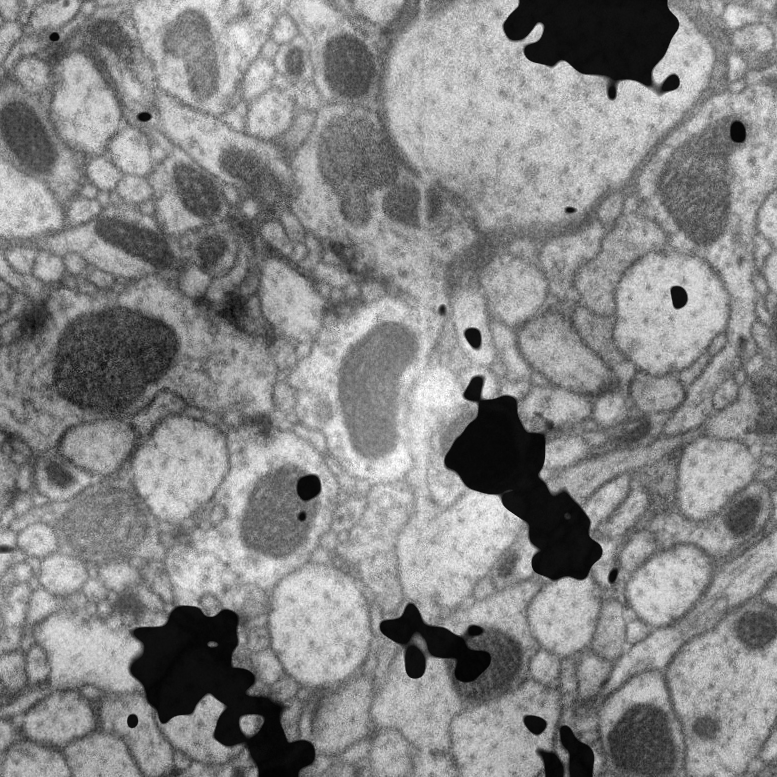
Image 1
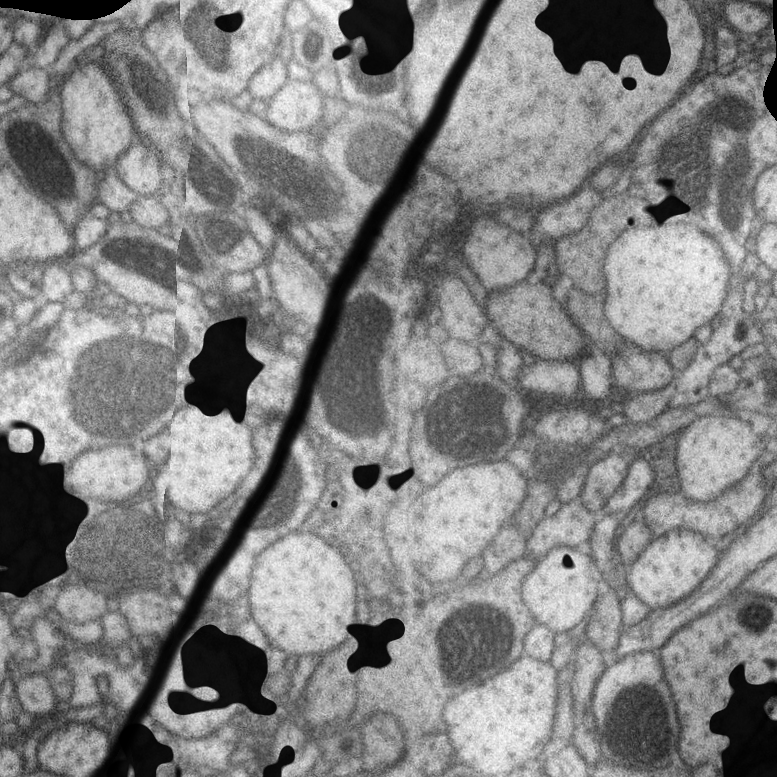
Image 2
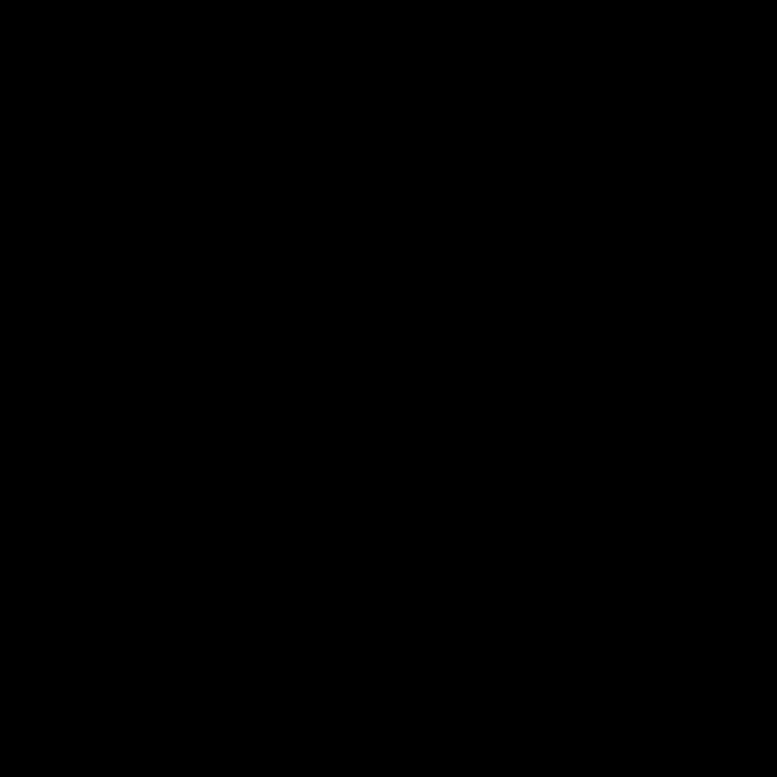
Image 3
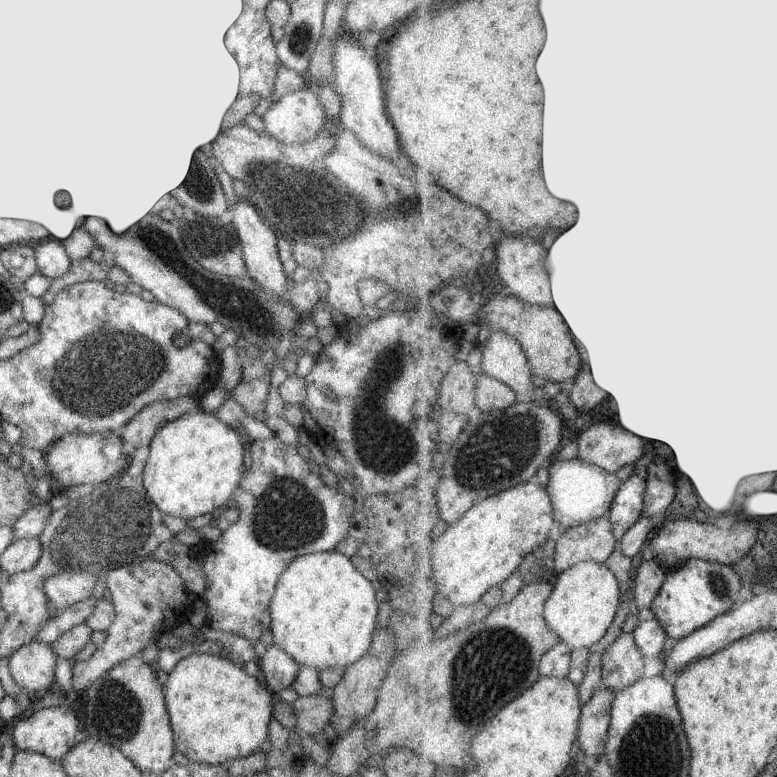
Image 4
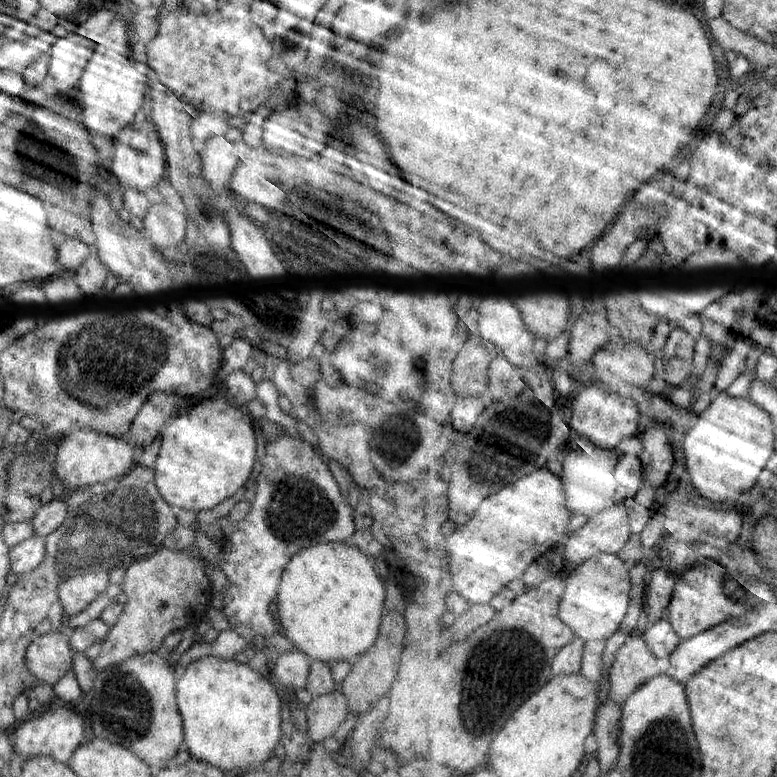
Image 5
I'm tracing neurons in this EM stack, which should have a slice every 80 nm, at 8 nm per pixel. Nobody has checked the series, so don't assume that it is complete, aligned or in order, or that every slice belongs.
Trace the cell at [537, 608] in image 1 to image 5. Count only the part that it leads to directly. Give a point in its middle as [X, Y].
[597, 598]

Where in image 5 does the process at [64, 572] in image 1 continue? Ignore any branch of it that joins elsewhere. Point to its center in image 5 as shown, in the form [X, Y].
[75, 592]

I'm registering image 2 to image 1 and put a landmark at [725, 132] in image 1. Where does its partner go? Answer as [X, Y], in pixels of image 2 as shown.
[714, 110]

